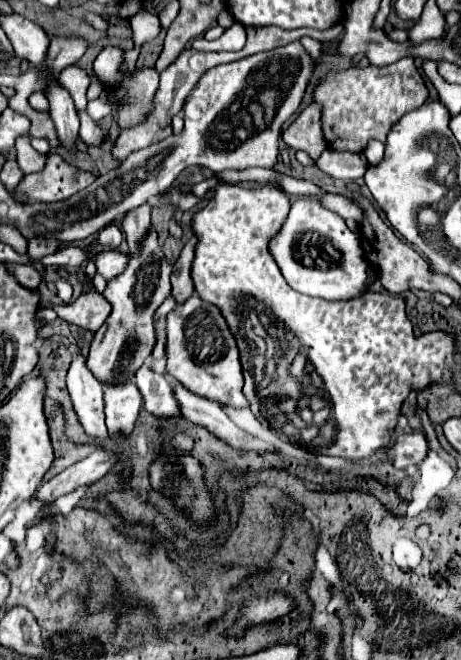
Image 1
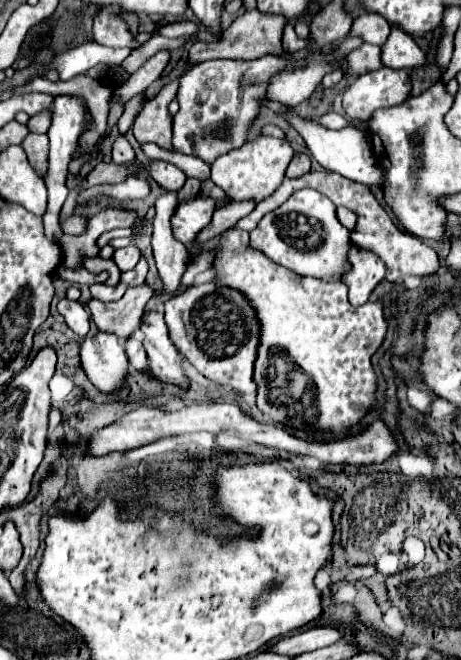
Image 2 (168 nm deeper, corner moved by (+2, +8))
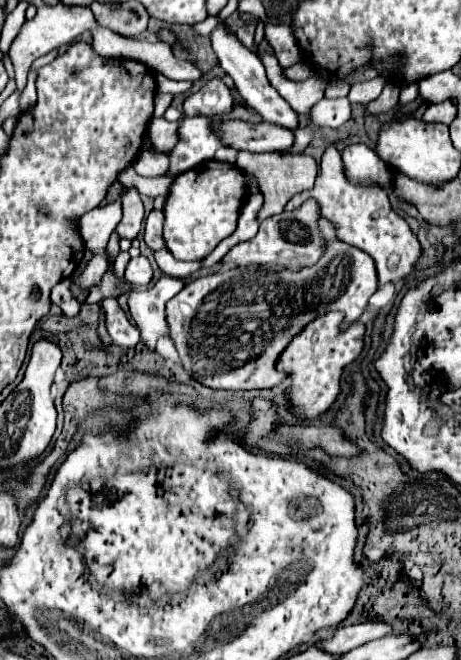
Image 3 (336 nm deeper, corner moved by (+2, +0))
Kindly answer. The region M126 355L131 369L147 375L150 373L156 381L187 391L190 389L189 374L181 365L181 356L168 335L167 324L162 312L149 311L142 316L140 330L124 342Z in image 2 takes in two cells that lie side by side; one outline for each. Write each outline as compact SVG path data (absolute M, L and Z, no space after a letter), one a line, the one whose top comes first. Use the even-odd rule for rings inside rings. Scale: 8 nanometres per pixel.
M155 311L145 313L140 331L148 358L149 373L153 378L177 390L190 389L189 374L181 365L181 356L168 335L164 314Z
M138 330L131 338L126 339L124 345L130 368L147 375L150 370L146 351L142 344L142 332Z

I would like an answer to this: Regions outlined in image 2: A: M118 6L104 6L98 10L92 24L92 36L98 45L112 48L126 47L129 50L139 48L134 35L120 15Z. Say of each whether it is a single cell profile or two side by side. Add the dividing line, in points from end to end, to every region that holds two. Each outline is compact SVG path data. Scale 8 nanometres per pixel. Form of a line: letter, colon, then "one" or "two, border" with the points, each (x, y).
A: one

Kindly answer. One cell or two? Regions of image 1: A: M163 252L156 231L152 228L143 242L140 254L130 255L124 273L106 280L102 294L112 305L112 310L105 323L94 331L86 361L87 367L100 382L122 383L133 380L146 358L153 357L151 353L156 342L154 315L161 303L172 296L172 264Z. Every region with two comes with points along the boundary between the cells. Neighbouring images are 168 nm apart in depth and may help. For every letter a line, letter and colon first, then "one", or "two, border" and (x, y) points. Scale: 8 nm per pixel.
A: one

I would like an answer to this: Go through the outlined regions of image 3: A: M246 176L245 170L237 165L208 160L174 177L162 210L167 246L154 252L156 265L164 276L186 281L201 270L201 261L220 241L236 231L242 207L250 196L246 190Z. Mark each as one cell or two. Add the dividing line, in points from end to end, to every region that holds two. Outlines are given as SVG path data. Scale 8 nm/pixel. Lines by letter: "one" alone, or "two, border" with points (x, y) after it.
A: two, border (166, 247), (176, 260), (200, 262)

